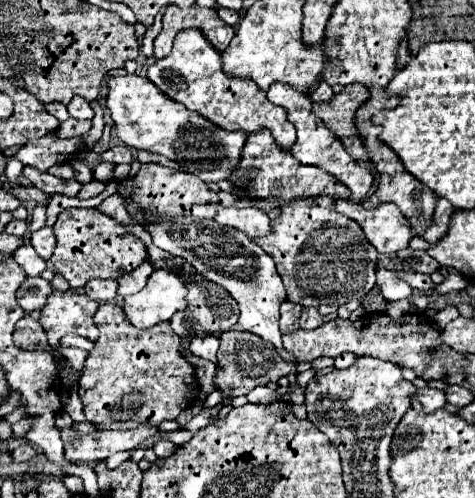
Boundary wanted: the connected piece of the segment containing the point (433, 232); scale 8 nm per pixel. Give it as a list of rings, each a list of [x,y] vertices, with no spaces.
[[[438,196],[438,198],[436,198],[436,210],[434,210],[434,216],[432,216],[432,224],[430,224],[430,228],[422,234],[422,238],[432,244],[434,240],[438,240],[438,236],[444,236],[452,212],[454,212],[454,206],[452,206],[446,198]]]

